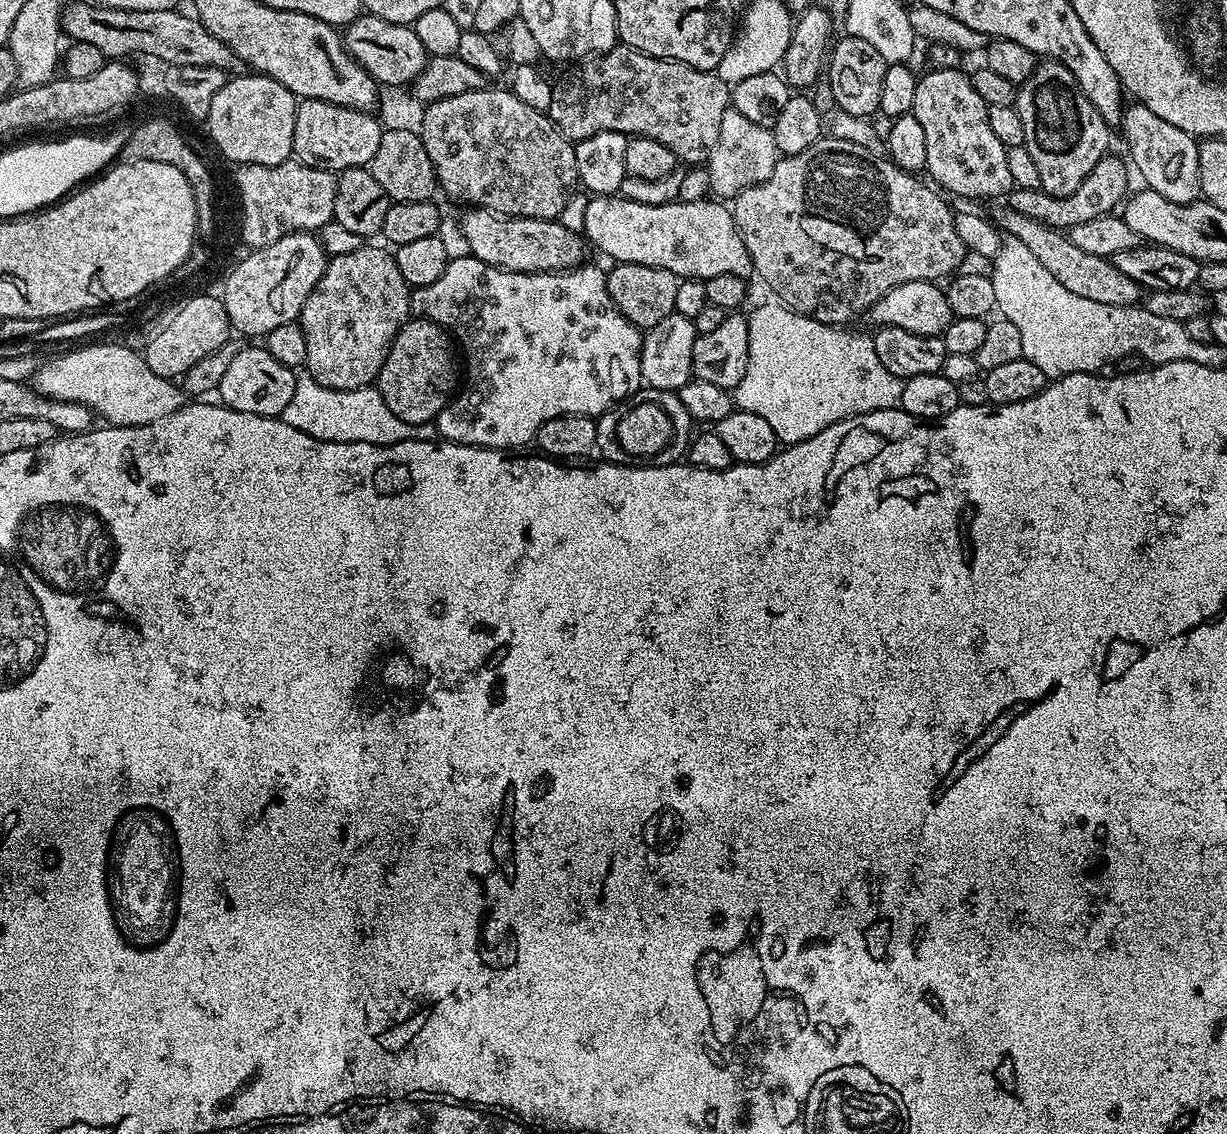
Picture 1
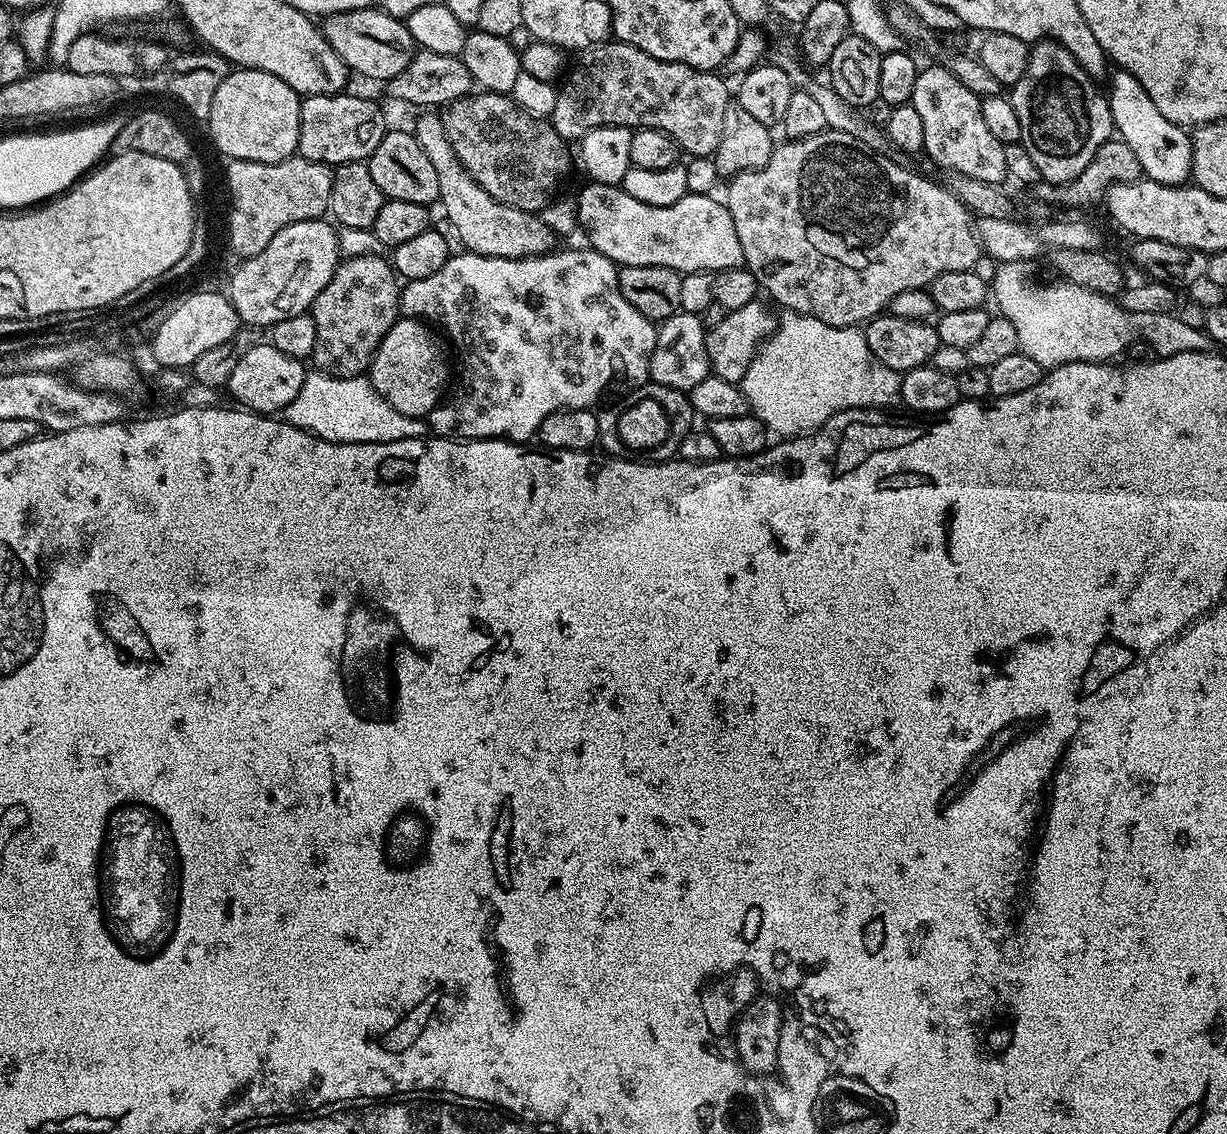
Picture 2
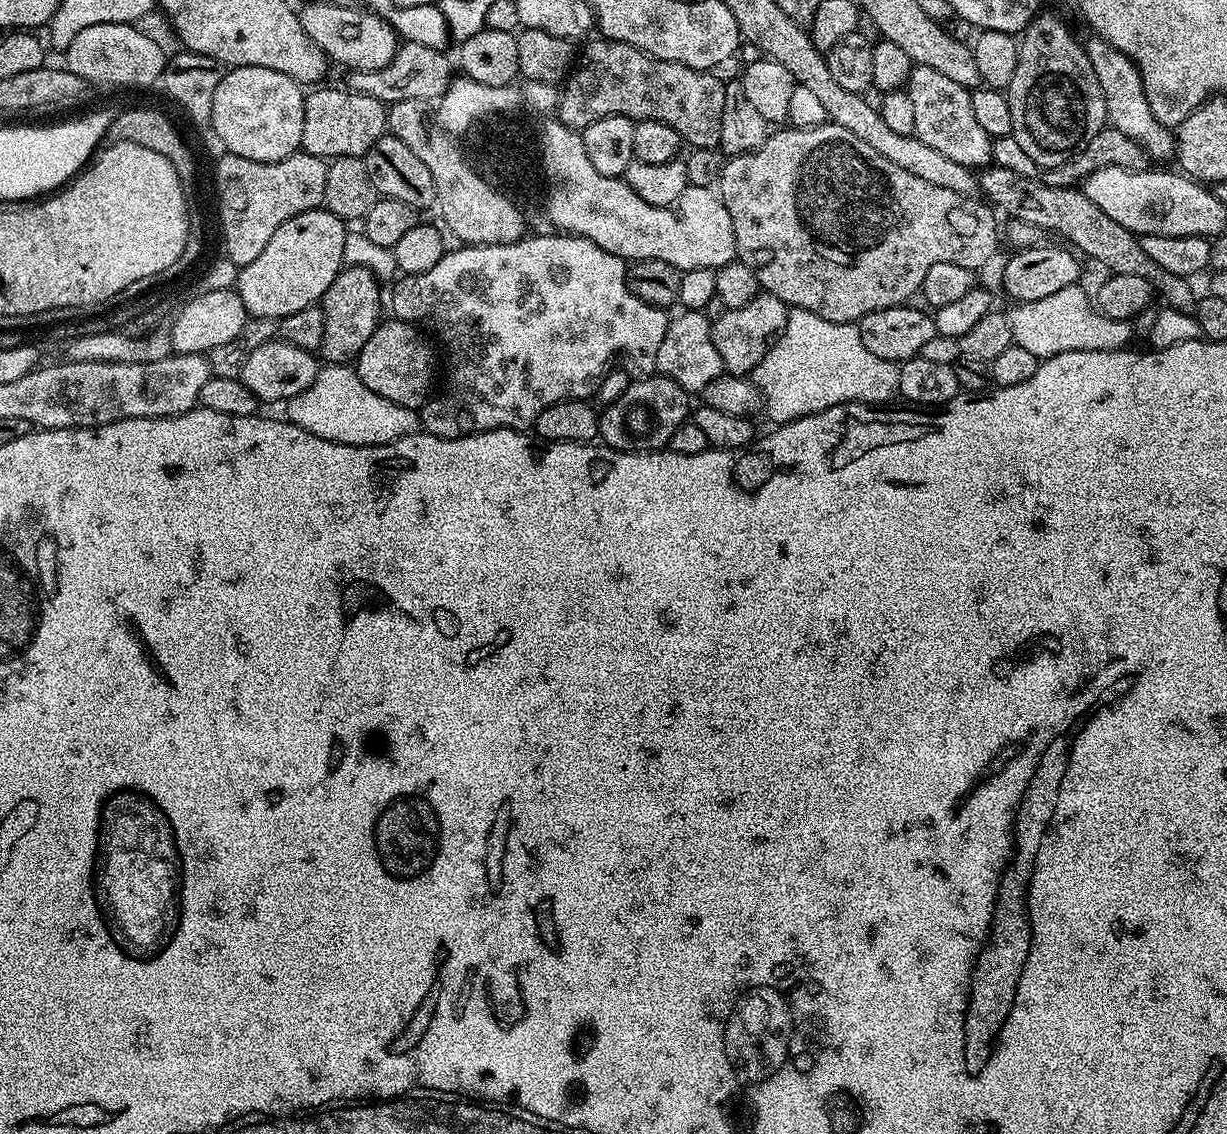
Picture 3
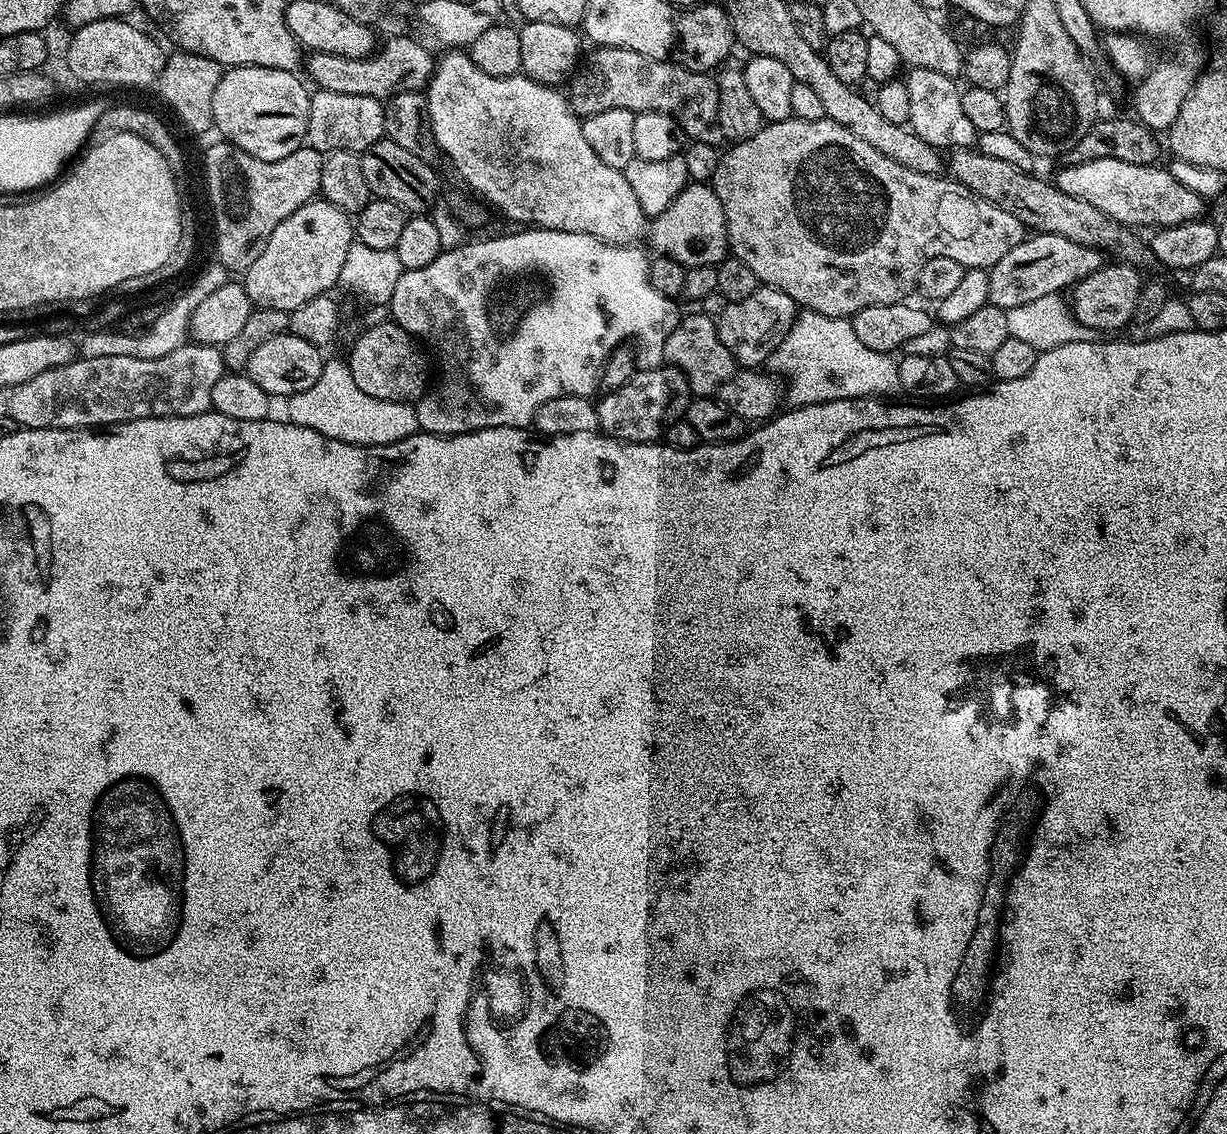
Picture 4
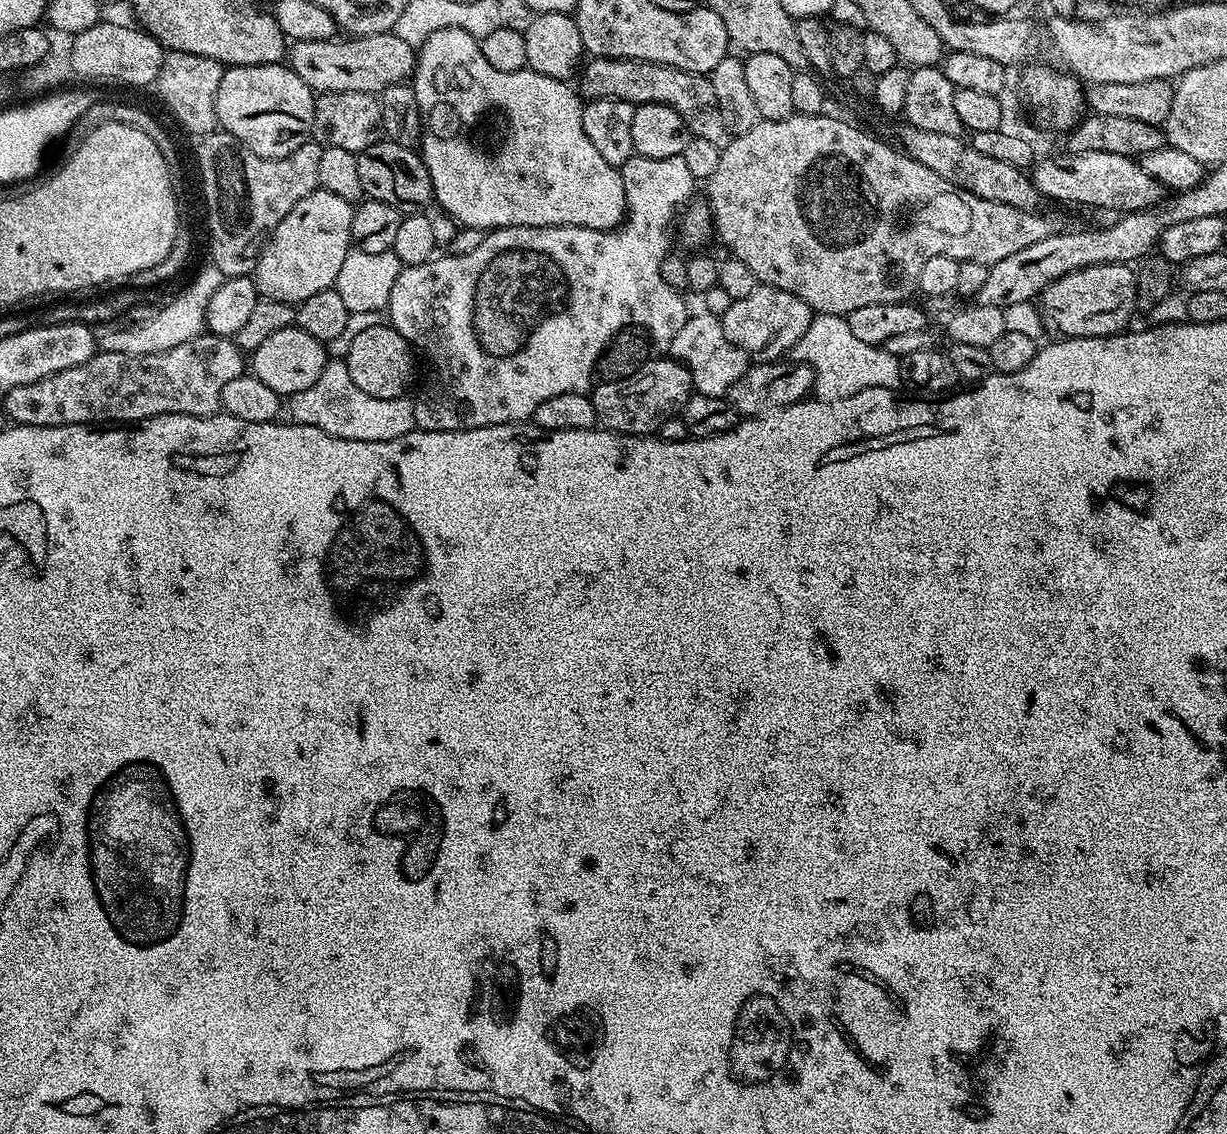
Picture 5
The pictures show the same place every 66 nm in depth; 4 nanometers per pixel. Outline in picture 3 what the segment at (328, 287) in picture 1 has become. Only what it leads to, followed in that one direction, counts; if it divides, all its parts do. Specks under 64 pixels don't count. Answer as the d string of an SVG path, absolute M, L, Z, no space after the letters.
M347 266L340 269L340 273L330 282L330 290L326 290L322 307L326 318L326 334L322 338L319 351L332 364L344 364L355 361L362 346L374 334L376 327L382 322L380 316L380 288L381 281L376 275L362 266Z

